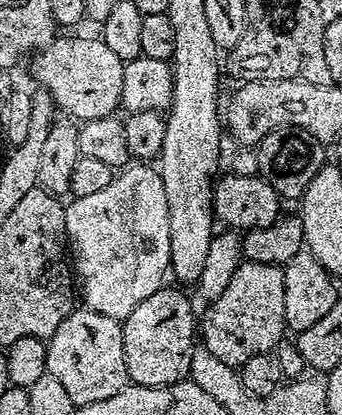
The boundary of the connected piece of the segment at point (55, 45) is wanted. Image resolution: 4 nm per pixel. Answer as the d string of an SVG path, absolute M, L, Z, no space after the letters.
M77 34L58 35L45 49L40 53L41 56L33 64L33 76L38 80L40 87L49 92L56 107L66 112L66 117L72 118L77 122L112 117L119 101L122 99L123 74L125 73L125 64L111 50L107 50L104 40L94 38L94 40L84 40Z

